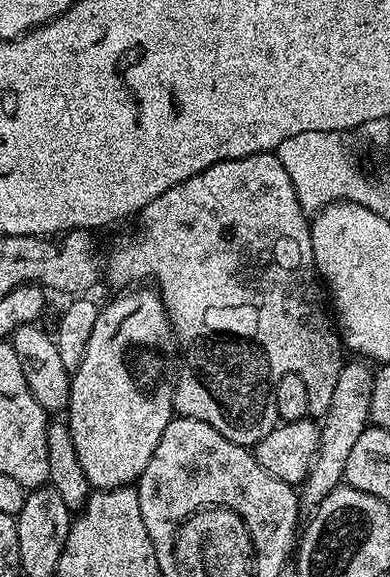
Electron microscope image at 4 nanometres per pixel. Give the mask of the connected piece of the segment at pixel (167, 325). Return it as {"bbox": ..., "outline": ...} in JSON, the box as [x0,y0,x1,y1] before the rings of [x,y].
{"bbox":[67,286,179,490],"outline":[[[149,286],[122,291],[106,308],[104,305],[98,311],[83,362],[79,362],[69,381],[71,394],[67,423],[83,474],[87,474],[90,485],[97,490],[124,488],[140,480],[143,470],[147,470],[147,462],[151,462],[155,454],[155,446],[159,446],[159,438],[163,438],[163,430],[167,430],[169,423],[175,419],[175,376],[169,373],[169,360],[165,356],[178,355],[179,345],[173,335],[173,322],[161,301],[161,293],[145,287]]]}

